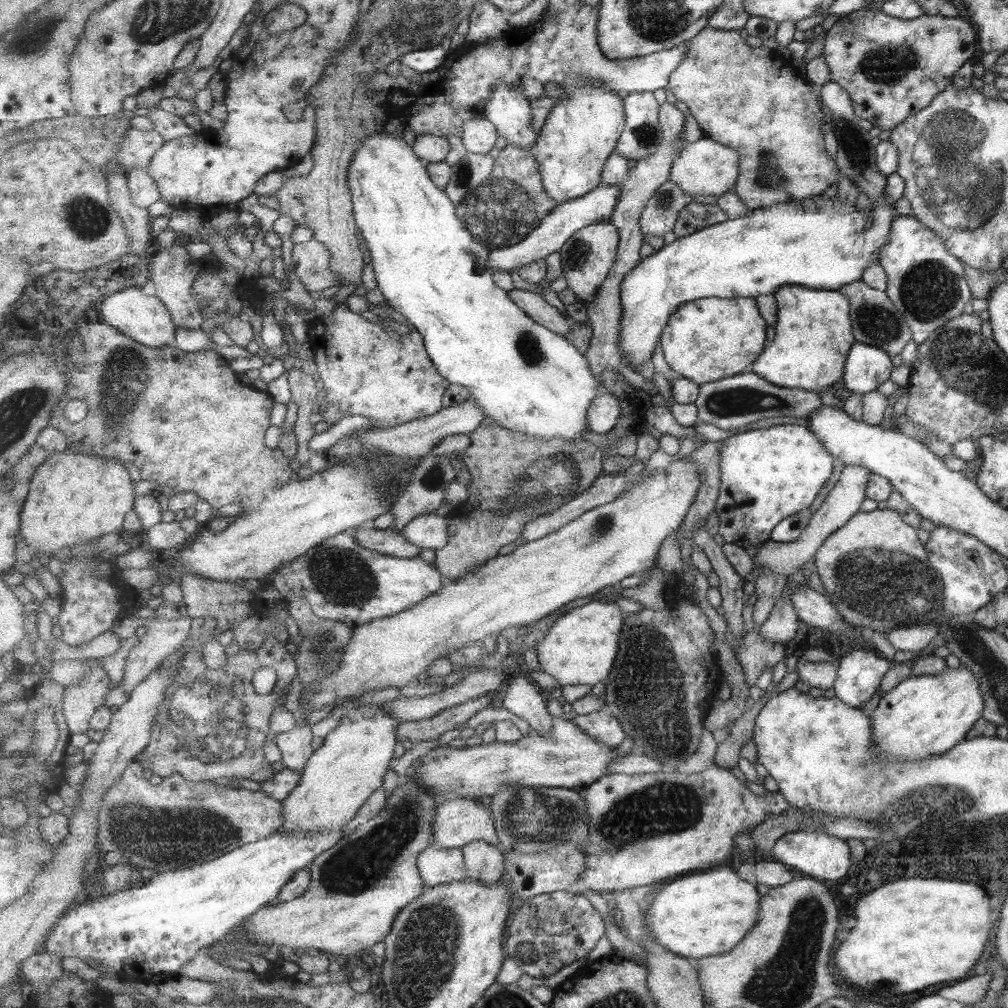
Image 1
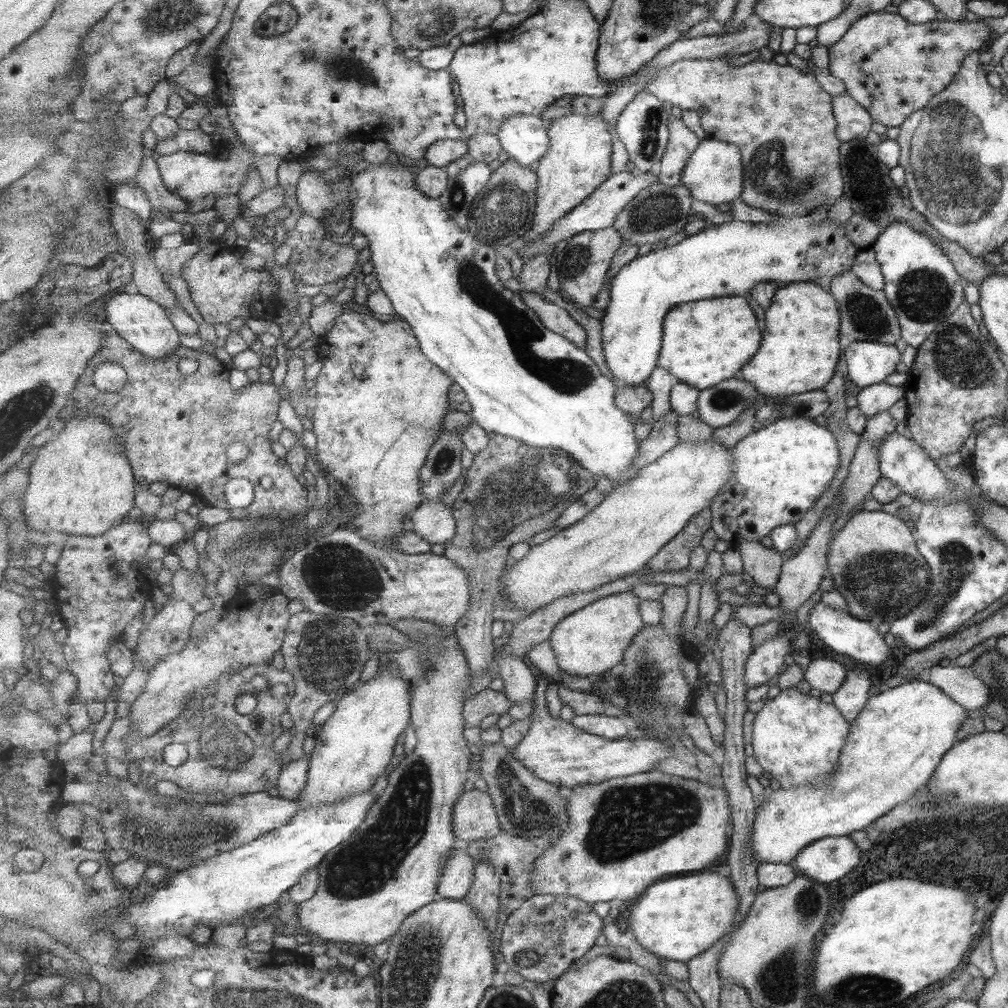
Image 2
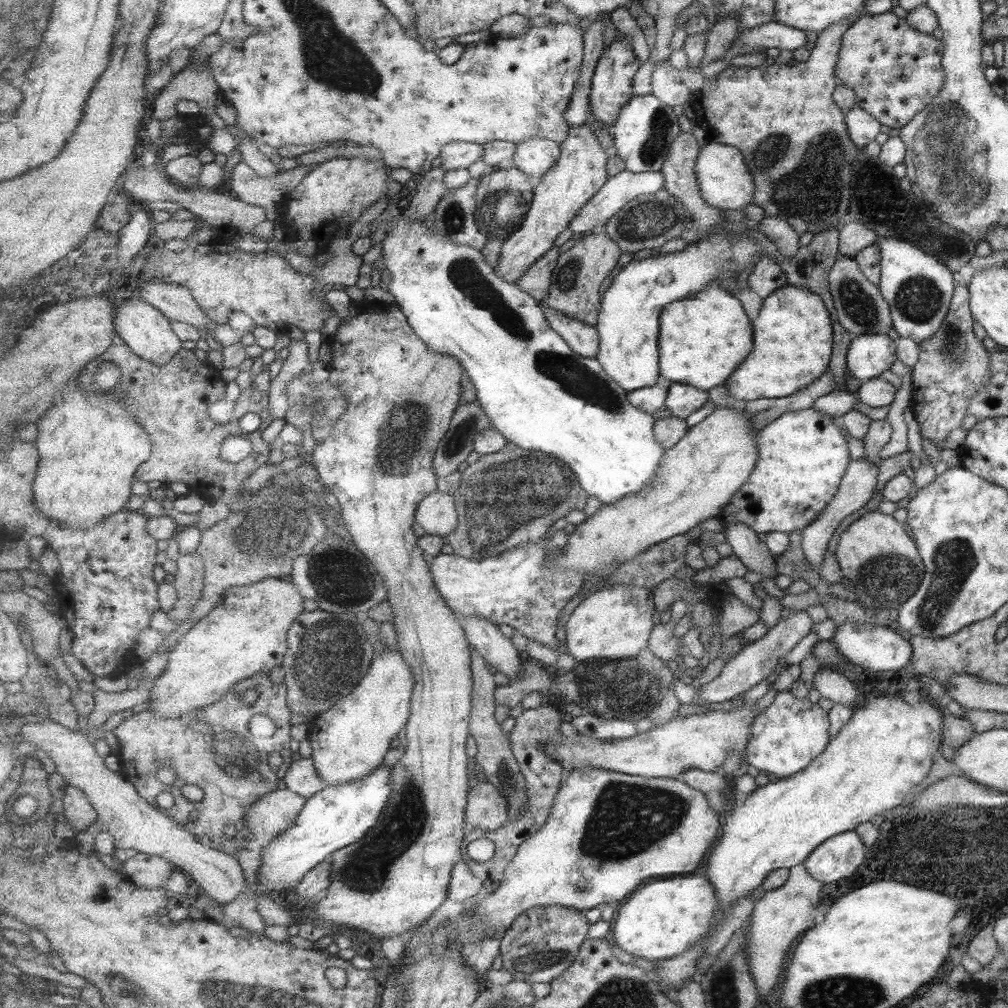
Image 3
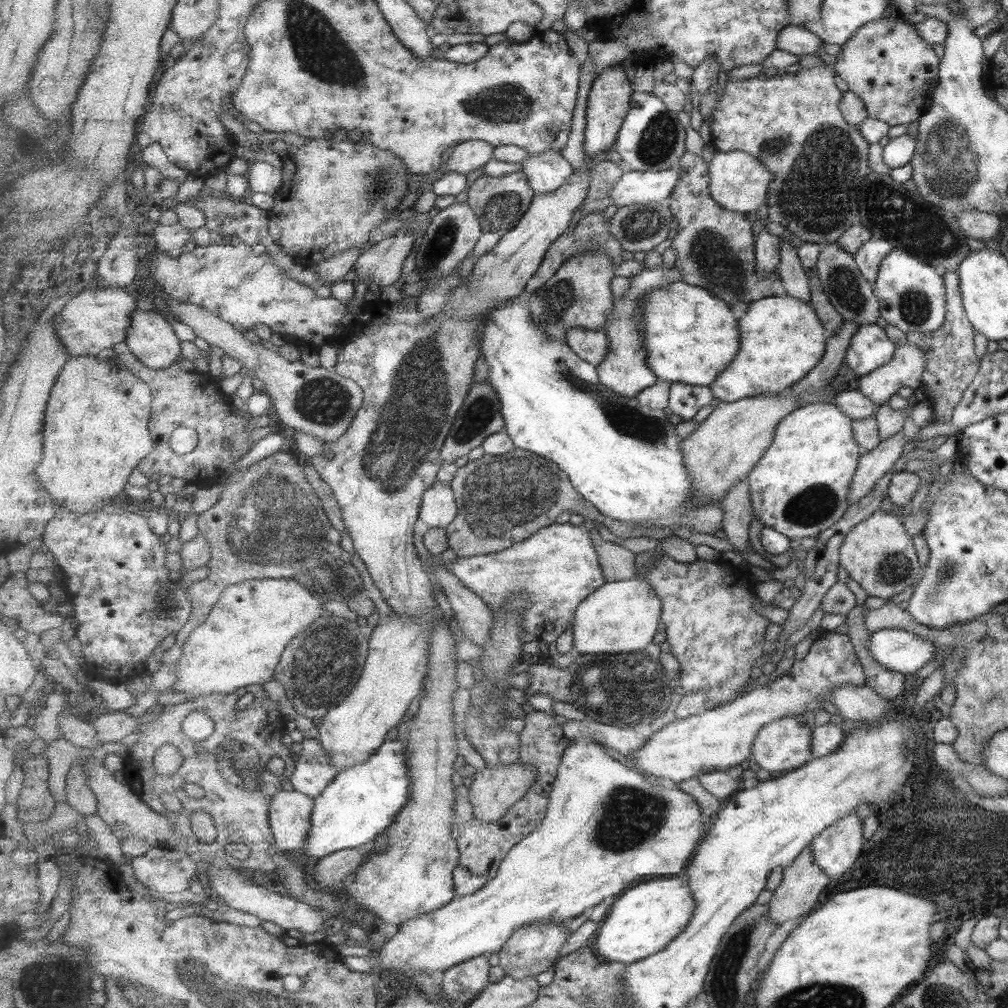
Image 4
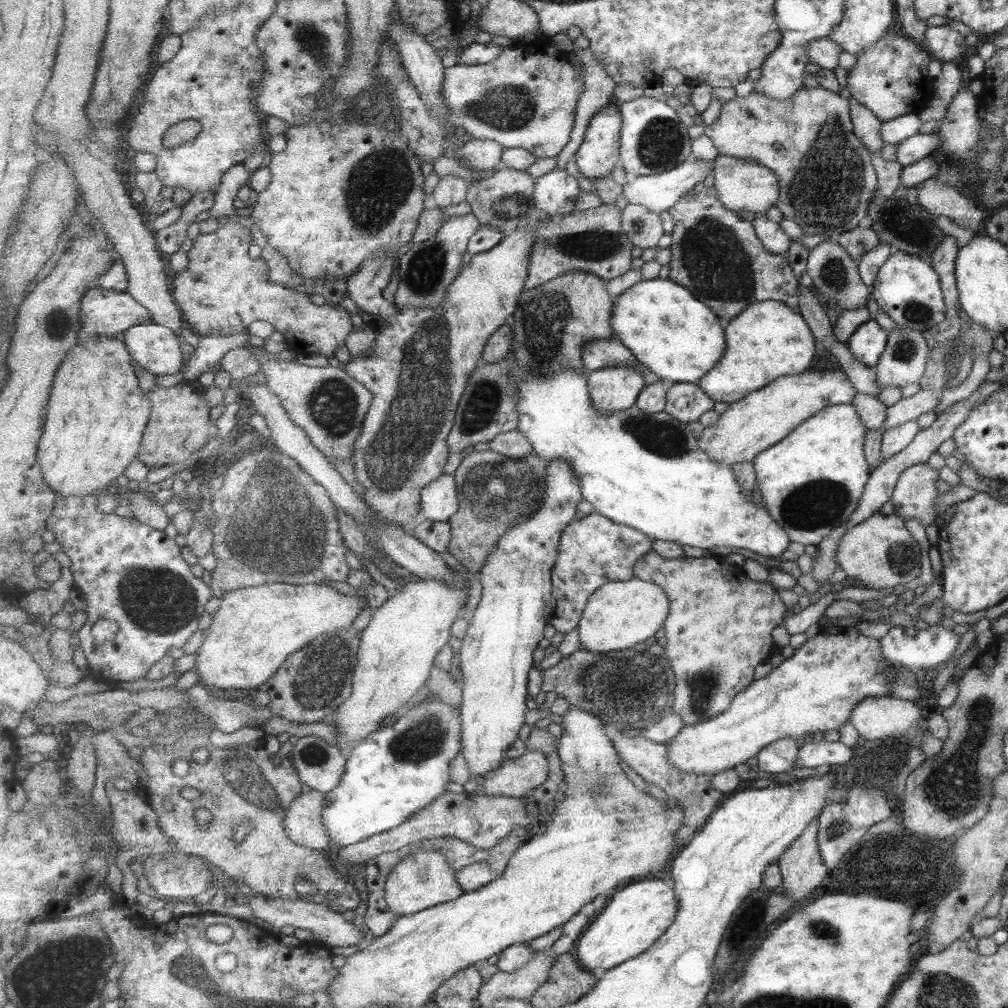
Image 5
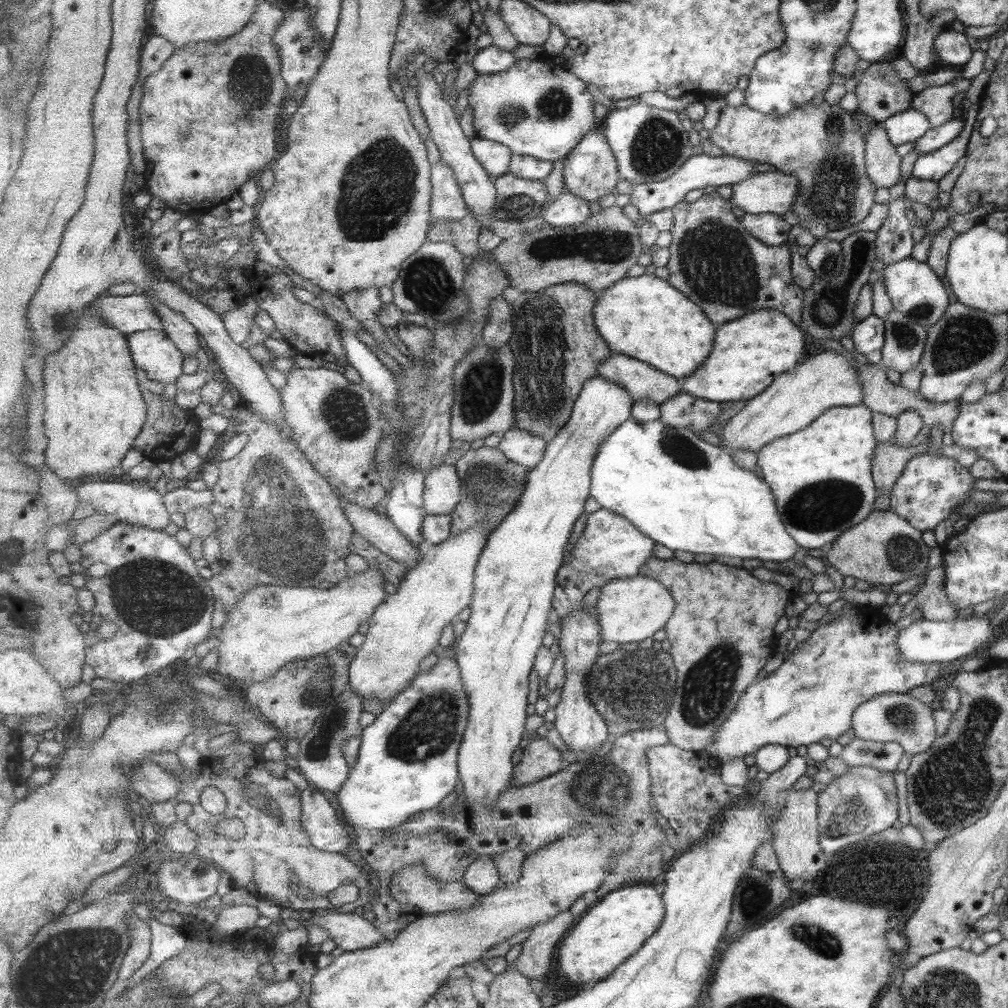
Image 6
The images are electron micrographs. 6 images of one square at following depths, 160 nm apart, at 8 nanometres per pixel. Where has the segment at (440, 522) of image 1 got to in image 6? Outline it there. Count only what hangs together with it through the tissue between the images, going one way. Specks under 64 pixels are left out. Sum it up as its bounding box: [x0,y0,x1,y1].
[424,465,461,515]

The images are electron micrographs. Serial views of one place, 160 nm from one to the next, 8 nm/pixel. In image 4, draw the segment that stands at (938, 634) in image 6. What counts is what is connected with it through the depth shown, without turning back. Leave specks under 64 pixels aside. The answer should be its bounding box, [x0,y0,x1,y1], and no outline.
[868,629,935,674]

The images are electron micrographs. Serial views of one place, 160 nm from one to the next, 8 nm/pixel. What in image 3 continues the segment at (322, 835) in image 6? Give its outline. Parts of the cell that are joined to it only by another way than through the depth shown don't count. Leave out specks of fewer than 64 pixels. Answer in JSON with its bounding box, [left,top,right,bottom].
[234,786,307,886]

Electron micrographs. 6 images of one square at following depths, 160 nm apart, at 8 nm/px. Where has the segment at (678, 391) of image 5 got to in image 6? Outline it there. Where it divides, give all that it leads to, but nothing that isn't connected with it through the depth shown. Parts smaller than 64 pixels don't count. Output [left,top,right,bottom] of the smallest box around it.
[660,392,723,432]

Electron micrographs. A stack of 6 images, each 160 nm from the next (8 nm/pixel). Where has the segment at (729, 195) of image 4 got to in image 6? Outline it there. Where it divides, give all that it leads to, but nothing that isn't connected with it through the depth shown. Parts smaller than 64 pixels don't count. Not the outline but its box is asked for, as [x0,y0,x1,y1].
[730,171,800,215]

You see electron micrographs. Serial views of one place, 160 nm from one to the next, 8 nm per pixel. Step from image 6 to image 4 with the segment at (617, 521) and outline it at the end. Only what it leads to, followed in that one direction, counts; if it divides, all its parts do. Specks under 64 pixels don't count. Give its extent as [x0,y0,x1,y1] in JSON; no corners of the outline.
[445,524,607,644]

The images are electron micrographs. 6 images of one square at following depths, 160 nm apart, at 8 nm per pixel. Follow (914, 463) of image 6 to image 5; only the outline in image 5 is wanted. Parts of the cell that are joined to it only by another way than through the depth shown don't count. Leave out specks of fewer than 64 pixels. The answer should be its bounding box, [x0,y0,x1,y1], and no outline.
[891,462,938,527]

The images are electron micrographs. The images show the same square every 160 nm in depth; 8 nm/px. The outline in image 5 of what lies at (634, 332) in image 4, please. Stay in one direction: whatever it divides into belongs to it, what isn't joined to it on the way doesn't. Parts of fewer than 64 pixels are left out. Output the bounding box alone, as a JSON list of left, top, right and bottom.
[589,366,647,412]

